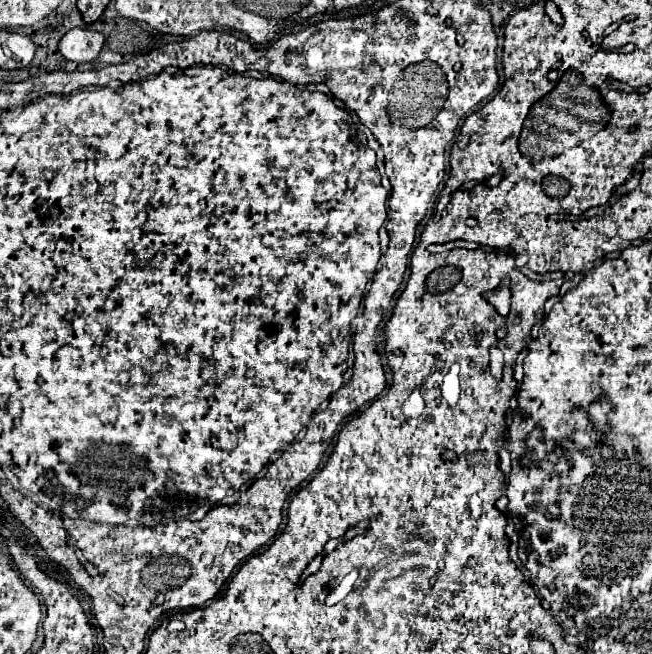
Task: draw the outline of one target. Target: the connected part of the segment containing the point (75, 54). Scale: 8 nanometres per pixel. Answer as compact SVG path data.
M71 29L59 41L59 51L69 61L85 63L85 61L93 61L101 53L103 43L105 43L103 33L89 31L89 29Z

